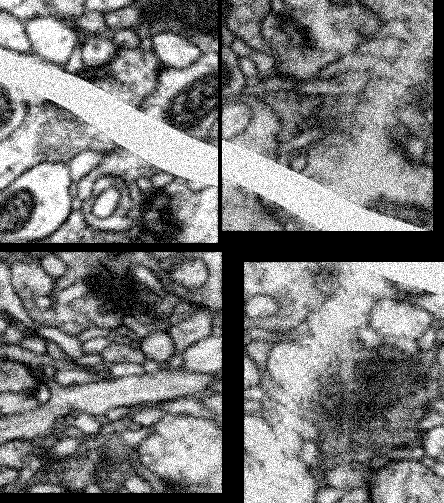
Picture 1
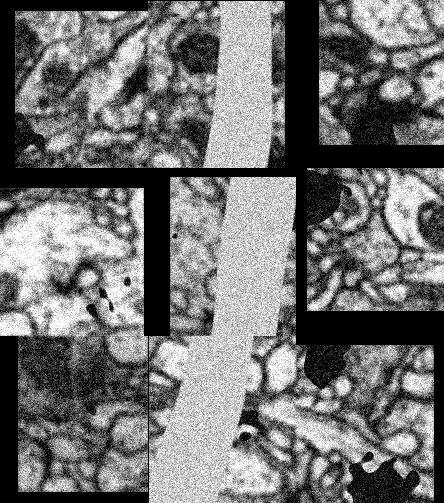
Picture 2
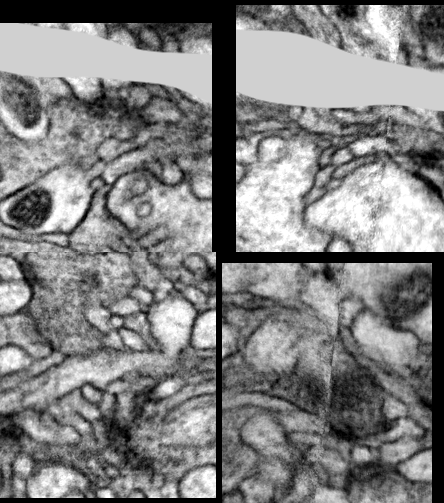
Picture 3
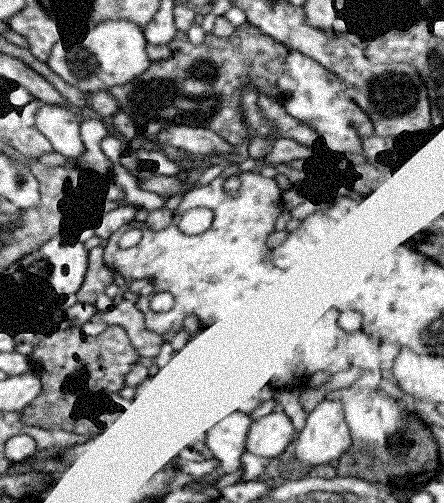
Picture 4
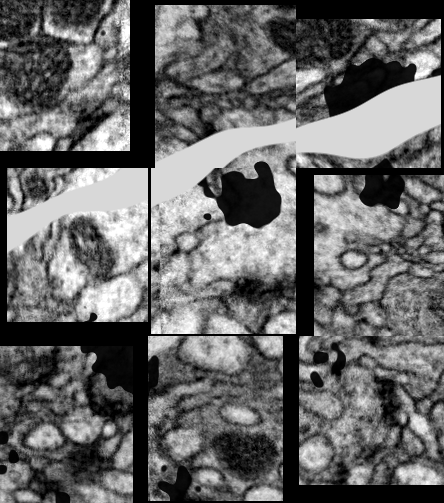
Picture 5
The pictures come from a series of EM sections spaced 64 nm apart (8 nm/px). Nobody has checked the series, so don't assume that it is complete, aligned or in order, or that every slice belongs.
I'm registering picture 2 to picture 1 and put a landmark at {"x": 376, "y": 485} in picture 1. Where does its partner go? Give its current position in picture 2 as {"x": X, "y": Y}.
{"x": 44, "y": 455}

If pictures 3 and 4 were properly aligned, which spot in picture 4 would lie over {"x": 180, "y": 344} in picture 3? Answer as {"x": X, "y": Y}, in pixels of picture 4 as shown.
{"x": 239, "y": 452}

